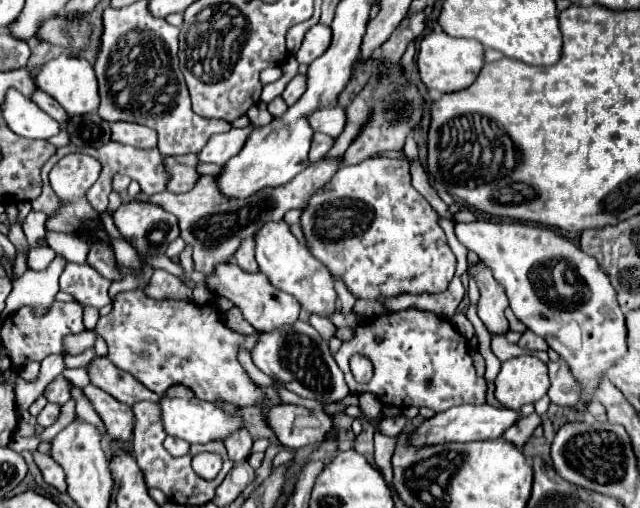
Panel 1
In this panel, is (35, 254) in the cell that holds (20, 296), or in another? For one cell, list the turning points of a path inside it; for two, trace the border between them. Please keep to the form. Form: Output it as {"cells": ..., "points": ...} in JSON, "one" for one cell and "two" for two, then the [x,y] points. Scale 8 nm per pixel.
{"cells":"two","points":[[29,269],[35,271],[46,269],[50,265],[50,262],[52,262],[52,260],[54,260],[56,256]]}

